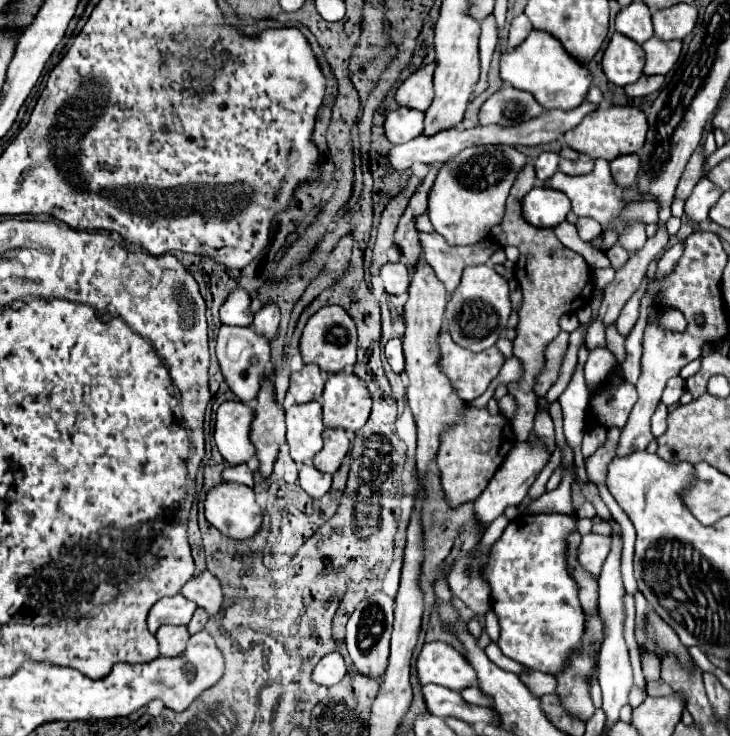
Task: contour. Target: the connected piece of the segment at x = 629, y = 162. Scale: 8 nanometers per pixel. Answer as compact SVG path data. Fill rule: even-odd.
M622 155L622 157L616 157L614 161L610 161L610 169L612 169L612 175L616 177L616 181L620 181L620 185L624 185L628 189L636 179L636 173L640 169L640 159L638 159L638 155Z

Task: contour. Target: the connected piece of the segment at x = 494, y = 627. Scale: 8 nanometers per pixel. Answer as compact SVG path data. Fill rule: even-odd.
M488 611L486 613L486 633L490 635L490 639L492 641L498 641L498 635L500 635L500 625L498 625L498 621L496 621L496 613L492 613L492 611Z

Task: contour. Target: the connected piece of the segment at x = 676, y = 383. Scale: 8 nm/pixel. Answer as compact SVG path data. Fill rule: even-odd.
M672 377L668 382L662 394L662 403L666 407L674 405L680 401L684 395L684 379L682 377Z

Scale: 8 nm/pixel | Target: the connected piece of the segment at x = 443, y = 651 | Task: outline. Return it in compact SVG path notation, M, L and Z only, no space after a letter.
M442 641L426 643L416 659L420 685L436 683L454 691L476 685L476 673L466 663L464 655Z

